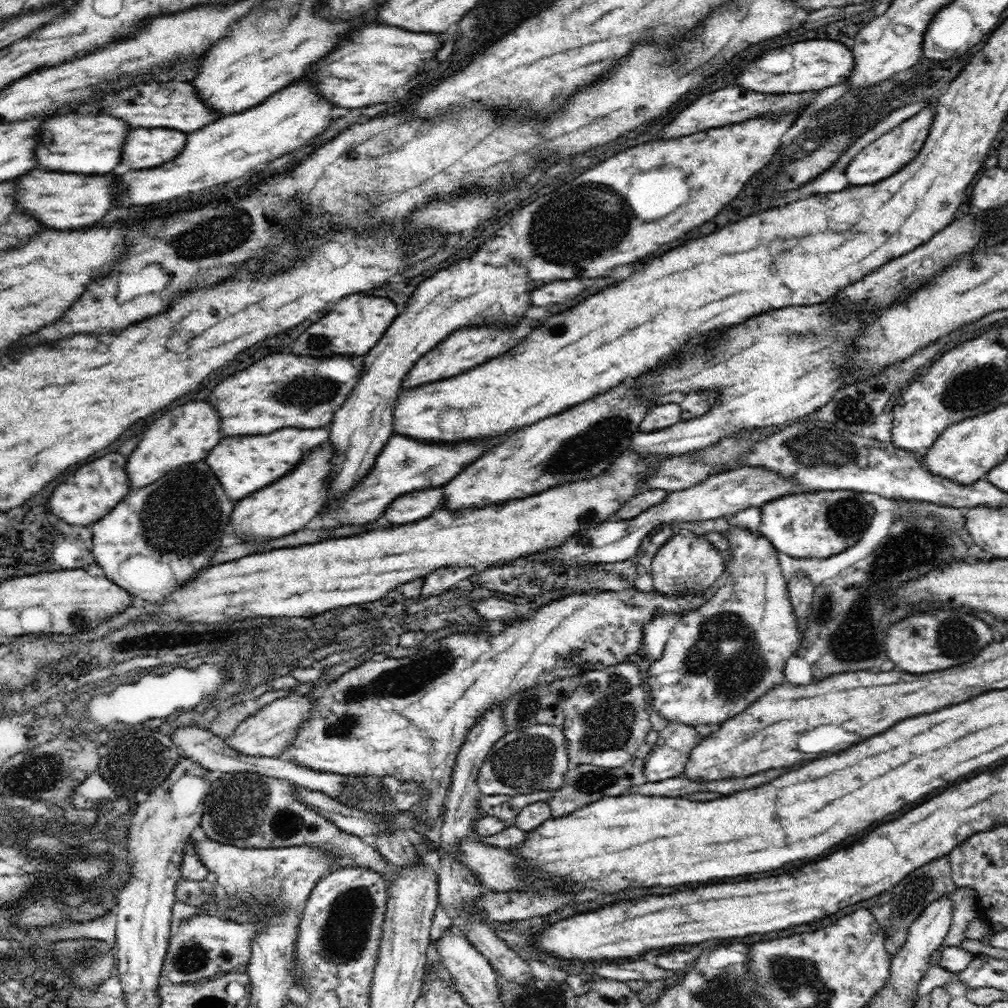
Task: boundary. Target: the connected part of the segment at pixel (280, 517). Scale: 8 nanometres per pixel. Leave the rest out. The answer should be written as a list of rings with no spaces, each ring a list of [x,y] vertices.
[[[324,444],[318,450],[312,450],[308,456],[304,456],[304,460],[288,476],[240,500],[232,512],[234,534],[242,540],[256,540],[256,538],[268,540],[302,530],[328,500],[330,456],[332,456],[332,448],[330,444]]]

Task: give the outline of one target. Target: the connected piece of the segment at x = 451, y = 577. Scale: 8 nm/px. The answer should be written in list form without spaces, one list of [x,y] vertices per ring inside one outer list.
[[[450,566],[450,568],[438,568],[432,574],[425,576],[422,584],[422,596],[447,596],[460,582],[474,574],[472,566]]]

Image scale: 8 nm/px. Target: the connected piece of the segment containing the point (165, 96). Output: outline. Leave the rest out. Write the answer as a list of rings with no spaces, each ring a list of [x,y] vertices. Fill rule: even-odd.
[[[162,82],[162,84],[134,84],[132,88],[126,88],[114,96],[106,96],[100,104],[102,114],[112,114],[116,118],[126,120],[132,128],[144,126],[144,128],[176,128],[182,132],[194,132],[218,118],[216,112],[206,108],[200,98],[196,98],[196,90],[188,82]]]

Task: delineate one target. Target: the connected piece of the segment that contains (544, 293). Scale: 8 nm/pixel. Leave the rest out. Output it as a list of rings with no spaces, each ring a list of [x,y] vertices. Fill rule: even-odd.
[[[556,280],[536,288],[530,294],[530,300],[534,306],[554,306],[576,298],[582,290],[584,290],[584,284],[580,280]]]

